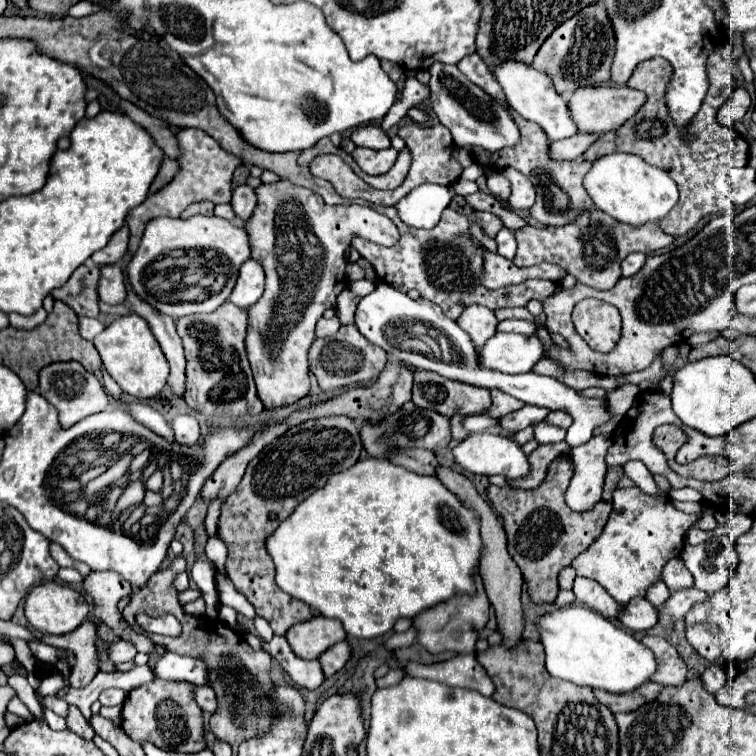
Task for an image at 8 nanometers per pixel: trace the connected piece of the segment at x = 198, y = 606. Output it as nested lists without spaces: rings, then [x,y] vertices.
[[[202,597],[197,600],[186,604],[182,607],[183,611],[192,616],[201,617],[205,614],[205,602]]]

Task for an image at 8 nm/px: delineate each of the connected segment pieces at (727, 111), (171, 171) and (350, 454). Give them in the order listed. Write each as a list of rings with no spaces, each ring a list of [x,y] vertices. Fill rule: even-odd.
[[[740,86],[734,88],[732,96],[728,98],[728,102],[718,112],[720,124],[724,124],[728,128],[734,128],[734,124],[740,122],[742,116],[746,114],[748,106],[750,106],[750,94],[744,88],[740,88]]]
[[[164,158],[164,164],[162,164],[162,168],[160,168],[160,172],[158,172],[156,180],[154,180],[154,182],[152,182],[152,186],[150,186],[150,194],[158,192],[158,190],[160,190],[160,188],[164,188],[168,182],[172,182],[172,178],[174,178],[178,172],[180,172],[180,166],[178,166],[174,160]]]
[[[348,416],[308,420],[296,428],[290,428],[286,436],[280,436],[268,444],[268,448],[264,448],[248,464],[236,492],[232,492],[222,506],[218,532],[228,544],[226,572],[234,586],[256,608],[256,614],[268,620],[278,636],[284,636],[288,628],[298,622],[306,622],[320,612],[276,586],[274,562],[266,552],[266,538],[296,510],[302,500],[312,496],[316,488],[322,488],[332,474],[354,466],[360,452],[360,434]]]

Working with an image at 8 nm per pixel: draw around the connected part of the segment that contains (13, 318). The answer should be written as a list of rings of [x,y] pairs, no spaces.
[[[40,308],[38,312],[34,312],[34,314],[30,314],[30,316],[22,316],[22,314],[16,314],[16,312],[12,312],[12,314],[8,314],[8,318],[10,318],[10,324],[16,328],[34,328],[34,326],[38,326],[38,324],[42,324],[44,320],[46,320],[46,310],[44,308]]]

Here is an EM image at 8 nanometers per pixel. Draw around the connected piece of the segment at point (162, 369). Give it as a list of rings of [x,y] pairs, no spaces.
[[[128,314],[116,318],[108,328],[104,328],[96,340],[94,346],[110,372],[110,376],[120,384],[120,388],[136,398],[154,398],[160,394],[160,390],[166,386],[170,368],[166,362],[166,356],[162,354],[148,322],[140,318],[138,314]]]

